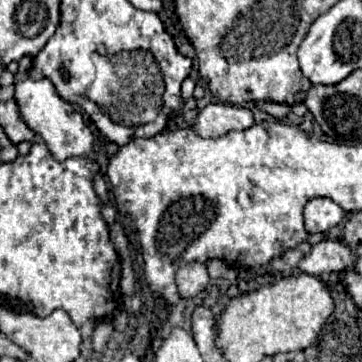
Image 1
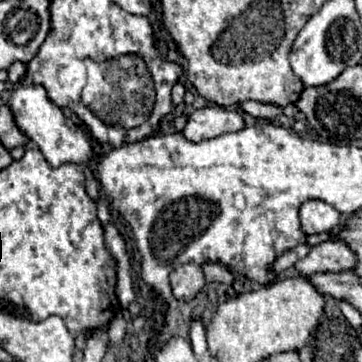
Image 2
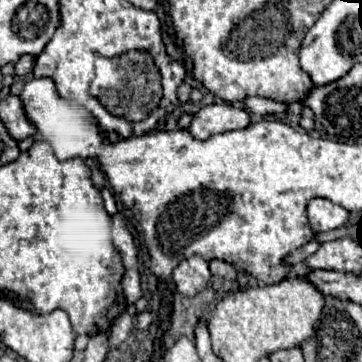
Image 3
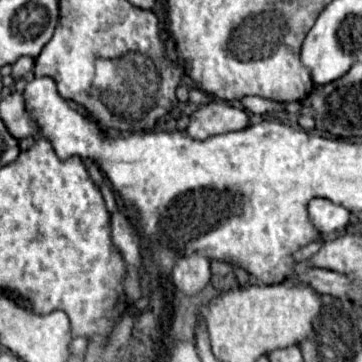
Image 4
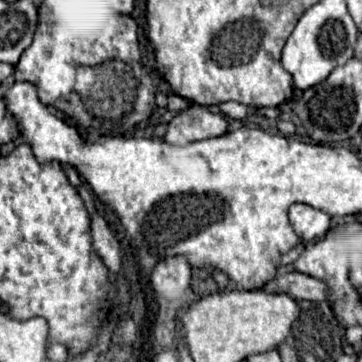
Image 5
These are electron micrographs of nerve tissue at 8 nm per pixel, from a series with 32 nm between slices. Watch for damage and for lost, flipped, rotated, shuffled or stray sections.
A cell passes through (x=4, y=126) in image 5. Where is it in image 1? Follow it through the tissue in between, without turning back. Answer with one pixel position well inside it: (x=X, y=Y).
(x=8, y=113)

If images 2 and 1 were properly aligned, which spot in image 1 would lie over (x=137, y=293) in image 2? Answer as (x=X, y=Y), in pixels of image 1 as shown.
(x=142, y=288)

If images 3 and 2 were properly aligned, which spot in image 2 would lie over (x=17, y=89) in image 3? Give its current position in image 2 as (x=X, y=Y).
(x=9, y=96)

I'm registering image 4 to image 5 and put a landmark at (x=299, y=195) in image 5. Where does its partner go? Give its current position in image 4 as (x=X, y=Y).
(x=319, y=189)

